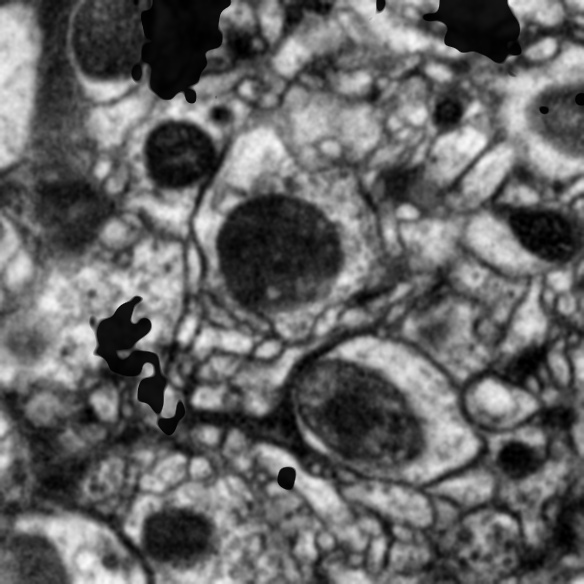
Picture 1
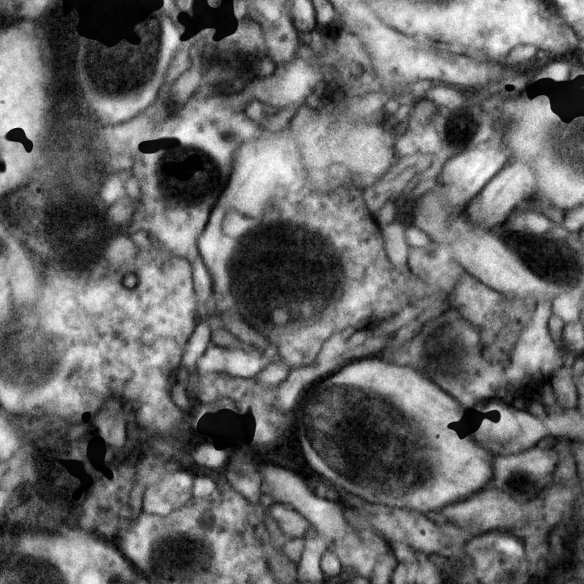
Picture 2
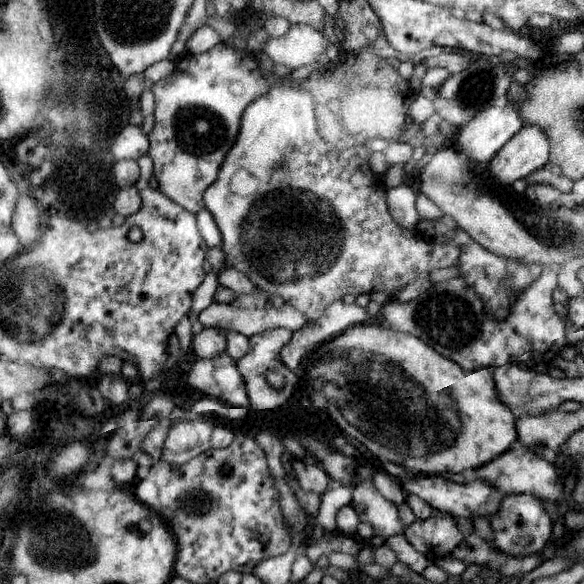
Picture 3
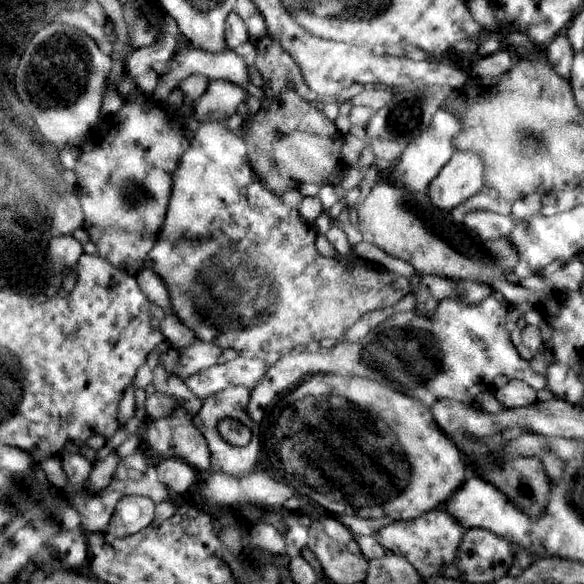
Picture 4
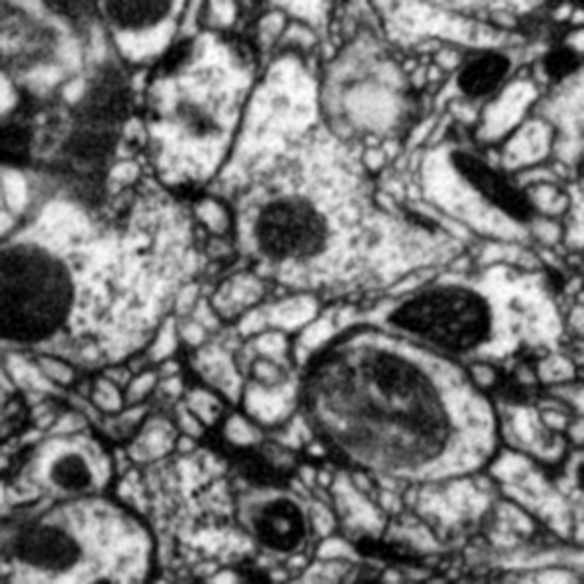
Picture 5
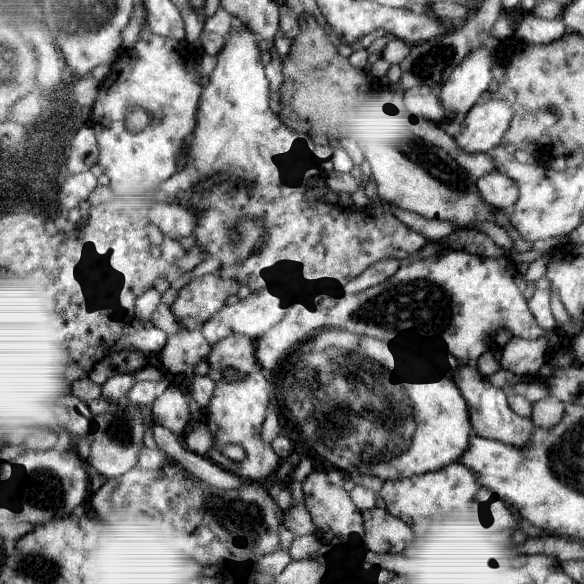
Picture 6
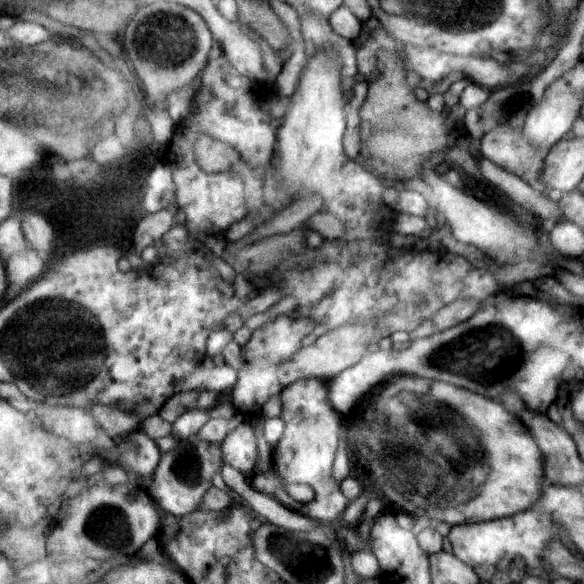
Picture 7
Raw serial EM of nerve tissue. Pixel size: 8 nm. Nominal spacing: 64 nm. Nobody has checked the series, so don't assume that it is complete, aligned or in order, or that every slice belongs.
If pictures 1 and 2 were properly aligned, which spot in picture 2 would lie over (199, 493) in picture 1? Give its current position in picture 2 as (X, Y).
(204, 516)

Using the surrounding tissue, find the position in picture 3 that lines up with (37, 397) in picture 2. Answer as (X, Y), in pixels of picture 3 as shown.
(39, 348)

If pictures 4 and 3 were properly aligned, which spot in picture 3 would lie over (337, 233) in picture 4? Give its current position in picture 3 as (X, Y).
(399, 191)

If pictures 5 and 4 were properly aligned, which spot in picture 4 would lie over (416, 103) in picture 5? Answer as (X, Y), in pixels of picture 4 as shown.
(346, 147)

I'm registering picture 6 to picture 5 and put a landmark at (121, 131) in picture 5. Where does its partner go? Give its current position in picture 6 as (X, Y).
(72, 145)

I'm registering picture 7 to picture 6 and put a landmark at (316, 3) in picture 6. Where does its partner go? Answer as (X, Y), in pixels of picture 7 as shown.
(394, 46)

